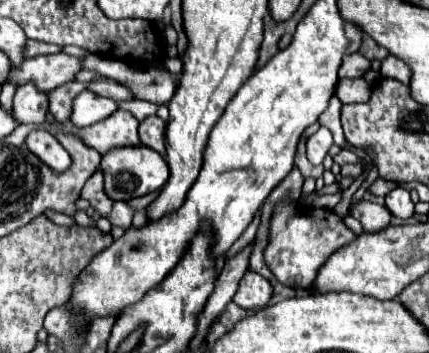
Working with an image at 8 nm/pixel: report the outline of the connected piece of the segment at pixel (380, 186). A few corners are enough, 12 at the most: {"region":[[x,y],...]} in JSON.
{"region":[[376,178],[368,188],[374,196],[386,196],[398,182]]}

